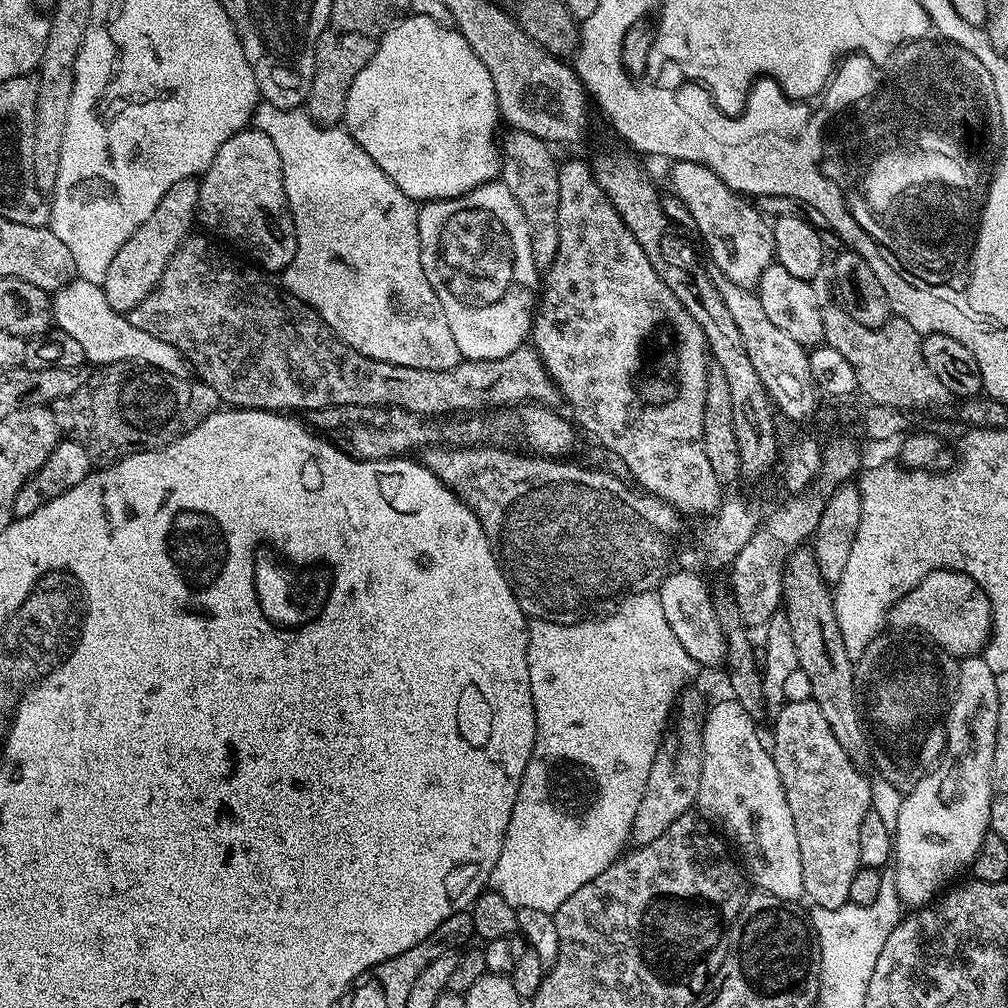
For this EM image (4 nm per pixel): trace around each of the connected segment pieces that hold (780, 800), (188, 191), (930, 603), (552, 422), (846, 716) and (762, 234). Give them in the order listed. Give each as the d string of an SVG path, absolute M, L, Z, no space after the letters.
M731 698L720 700L707 709L701 788L695 807L709 821L720 823L736 839L744 855L743 867L759 891L769 892L779 900L796 902L804 896L798 834L794 830L794 818L790 818L790 806L786 802L782 778L778 778L776 762L765 741L764 744L760 741L756 728L757 721Z
M199 179L174 182L174 186L170 186L170 190L162 194L162 202L154 206L154 214L150 214L150 218L146 218L146 222L142 222L142 226L138 226L138 230L134 230L134 234L130 234L126 242L122 242L122 250L114 254L110 270L106 270L102 287L106 294L106 302L110 302L112 309L131 314L138 302L142 302L146 294L154 291L162 274L166 274L170 266L170 258L174 258L178 246L193 231L192 223L197 223L199 210Z
M931 572L890 609L887 623L925 632L933 645L953 657L979 656L992 635L992 604L969 576L961 572Z
M526 404L523 405L524 420L519 416L519 411L512 410L509 416L497 426L492 420L483 420L485 417L480 414L472 414L467 418L460 418L457 424L448 424L444 429L440 429L439 423L431 419L419 416L416 412L407 412L401 408L387 407L379 408L378 406L326 406L313 412L307 413L306 420L317 433L323 434L331 440L337 448L340 448L348 456L353 456L356 460L391 460L393 458L403 457L405 454L412 454L412 451L423 450L429 446L436 446L441 441L447 442L452 446L476 446L481 442L488 442L492 435L497 432L500 436L517 436L518 439L524 440L524 444L529 453L543 456L545 458L564 458L568 451L576 444L576 432L571 419L562 417L556 413L557 409L552 406L543 404Z
M797 550L788 557L784 565L784 594L782 611L790 622L790 634L794 634L794 647L798 650L800 668L810 677L810 690L822 718L834 730L838 746L864 770L870 764L868 739L860 723L860 712L856 708L856 674L854 662L848 657L846 642L842 642L842 630L838 630L838 618L832 601L833 593L824 582L824 575L816 561L815 551Z
M677 160L671 168L671 191L686 206L694 228L700 231L712 255L711 263L722 270L730 282L743 288L755 289L764 271L774 263L772 224L751 199L726 186L724 179L707 164Z

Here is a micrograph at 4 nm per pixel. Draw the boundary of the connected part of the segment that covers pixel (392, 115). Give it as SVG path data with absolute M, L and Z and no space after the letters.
M408 14L399 22L393 23L383 36L379 37L374 58L358 70L354 82L350 86L350 94L346 94L346 110L342 121L343 127L356 139L358 146L382 166L382 170L391 175L393 182L412 200L427 202L430 200L453 200L455 196L465 196L470 190L474 190L483 184L491 184L501 175L500 148L498 136L496 140L496 123L501 123L499 104L496 101L494 82L486 66L479 61L474 50L467 44L466 38L455 27L440 25L428 17Z

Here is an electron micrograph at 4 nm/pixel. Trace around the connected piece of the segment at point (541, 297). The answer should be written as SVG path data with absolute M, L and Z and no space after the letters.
M568 160L560 164L560 173L558 174L558 254L554 254L554 262L547 268L542 276L542 287L538 292L538 307L534 312L534 323L530 333L531 343L534 345L536 352L540 355L540 361L543 362L544 368L550 374L550 378L560 389L563 403L572 407L570 413L571 419L575 421L581 429L585 428L602 447L608 452L613 452L622 463L628 467L628 472L633 476L631 479L649 496L656 496L662 502L666 502L677 512L685 517L700 516L696 518L704 518L709 514L715 513L722 503L722 485L718 482L718 478L714 478L714 469L710 466L710 461L706 458L706 446L704 445L704 434L702 432L702 422L704 421L704 407L706 406L706 386L708 385L708 370L710 367L710 351L708 349L708 339L706 334L702 332L702 326L698 326L698 322L694 322L694 318L690 318L690 314L686 310L686 306L682 306L682 302L678 302L678 298L674 298L674 294L670 290L670 286L666 286L666 282L662 282L662 278L658 278L658 270L654 270L654 266L650 262L650 258L646 258L646 250L642 250L642 246L638 246L638 238L634 238L634 234L630 234L630 230L626 226L626 222L622 222L622 218L618 214L618 210L614 210L614 206L610 202L610 198L602 190L602 186L596 181L596 173L584 160Z

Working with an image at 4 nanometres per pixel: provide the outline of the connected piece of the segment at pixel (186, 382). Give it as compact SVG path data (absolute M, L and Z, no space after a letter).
M105 364L93 372L96 373L89 375L84 384L74 390L74 394L52 401L50 407L61 433L67 439L86 446L96 462L115 462L124 456L166 446L201 424L205 416L217 411L222 404L218 394L214 394L214 390L199 379L171 376L147 364Z

